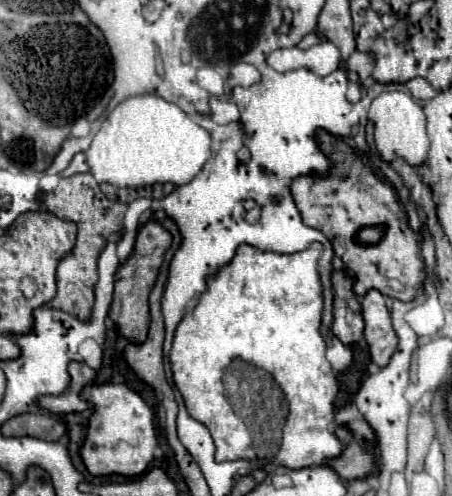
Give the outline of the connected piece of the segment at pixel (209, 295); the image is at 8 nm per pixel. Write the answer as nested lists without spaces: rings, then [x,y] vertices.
[[[313,243],[309,249],[291,255],[263,253],[251,245],[241,245],[235,257],[207,279],[207,291],[203,293],[199,305],[177,325],[173,349],[169,354],[173,381],[185,401],[187,413],[209,429],[215,441],[217,461],[249,459],[251,443],[247,443],[247,427],[243,421],[239,421],[239,417],[235,417],[231,405],[223,397],[223,371],[235,357],[243,357],[243,361],[251,361],[253,365],[263,365],[263,369],[267,369],[267,373],[271,373],[275,381],[283,385],[283,393],[287,393],[287,401],[291,401],[291,413],[287,415],[285,425],[285,451],[281,451],[283,467],[315,467],[321,465],[323,459],[339,457],[343,449],[341,441],[329,431],[333,421],[333,401],[339,387],[333,367],[325,357],[327,345],[319,333],[323,289],[317,271],[317,259],[321,251],[321,243]]]

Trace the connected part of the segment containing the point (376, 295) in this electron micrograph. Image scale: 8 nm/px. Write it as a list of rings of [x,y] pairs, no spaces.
[[[371,289],[361,301],[361,309],[365,319],[363,335],[369,347],[369,357],[375,365],[385,367],[397,347],[397,335],[391,327],[385,297],[377,289]]]

